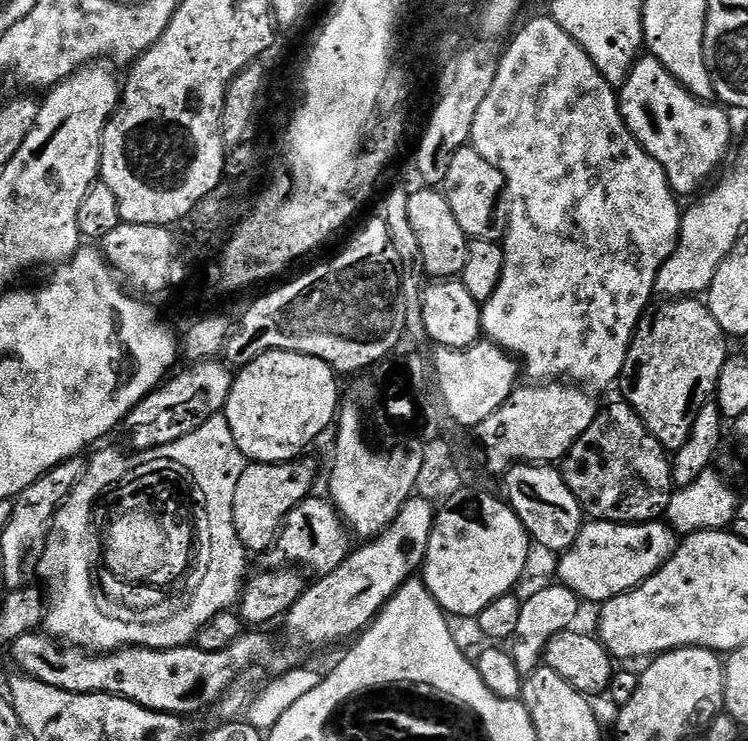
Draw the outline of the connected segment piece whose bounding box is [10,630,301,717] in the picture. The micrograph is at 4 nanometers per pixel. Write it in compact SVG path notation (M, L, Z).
M40 630L22 634L10 645L12 660L17 664L23 675L34 678L46 686L54 686L67 692L108 692L111 696L121 696L143 708L155 712L170 712L177 716L187 717L188 712L200 712L203 708L217 705L228 695L235 680L243 678L247 672L255 668L273 668L272 672L279 674L290 671L301 663L300 652L275 640L268 630L248 630L238 638L238 642L230 642L226 650L207 652L195 646L182 648L145 648L143 646L121 646L114 652L93 654L79 646L69 646Z

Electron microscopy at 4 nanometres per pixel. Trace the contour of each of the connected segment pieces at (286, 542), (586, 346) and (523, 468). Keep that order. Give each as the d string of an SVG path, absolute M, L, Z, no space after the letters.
M319 494L307 496L301 504L294 506L294 510L290 510L290 514L284 520L284 527L280 529L280 535L276 538L275 545L266 553L269 565L299 566L309 573L312 571L313 577L319 578L338 570L338 566L346 562L350 551L348 526L340 517L340 511L336 509L331 499L321 496Z
M544 14L522 28L507 41L508 49L499 57L494 86L490 86L490 94L486 94L482 106L478 106L478 114L474 114L470 141L471 147L476 148L478 154L482 154L482 158L486 158L486 162L490 162L494 170L498 170L498 174L502 174L507 203L512 203L512 209L509 212L507 209L506 212L506 224L509 224L509 228L506 228L502 236L502 278L498 282L498 290L494 290L494 294L490 294L490 298L482 305L480 326L483 335L491 343L497 344L502 351L519 361L523 375L525 372L529 381L565 380L588 390L608 388L611 384L613 387L624 369L632 335L636 333L653 303L651 300L654 300L658 270L662 270L666 258L670 258L676 245L680 233L681 201L673 192L662 166L658 166L658 162L649 156L626 126L617 93L613 85L606 82L598 66L594 66L590 54L586 54L586 50L582 50L582 46L578 46L578 42L574 42L574 38L570 38L570 34L566 34L566 30L562 30L562 26L558 26L551 15Z
M518 463L503 474L502 481L506 502L514 514L518 514L522 526L535 543L537 540L548 552L563 554L576 541L586 517L578 498L570 494L570 486L566 486L559 467L547 463Z

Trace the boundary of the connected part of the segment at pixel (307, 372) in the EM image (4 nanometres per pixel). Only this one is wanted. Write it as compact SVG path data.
M267 352L262 354L254 362L250 362L245 368L239 369L235 373L233 388L230 390L229 400L224 406L222 415L228 419L230 426L230 434L234 434L234 442L238 446L238 450L244 455L245 461L255 462L257 464L286 464L290 460L295 460L301 455L303 448L308 448L324 431L333 427L334 421L338 415L338 395L336 396L336 380L338 374L326 362L322 362L322 358L314 358L306 354L298 354L297 352Z

